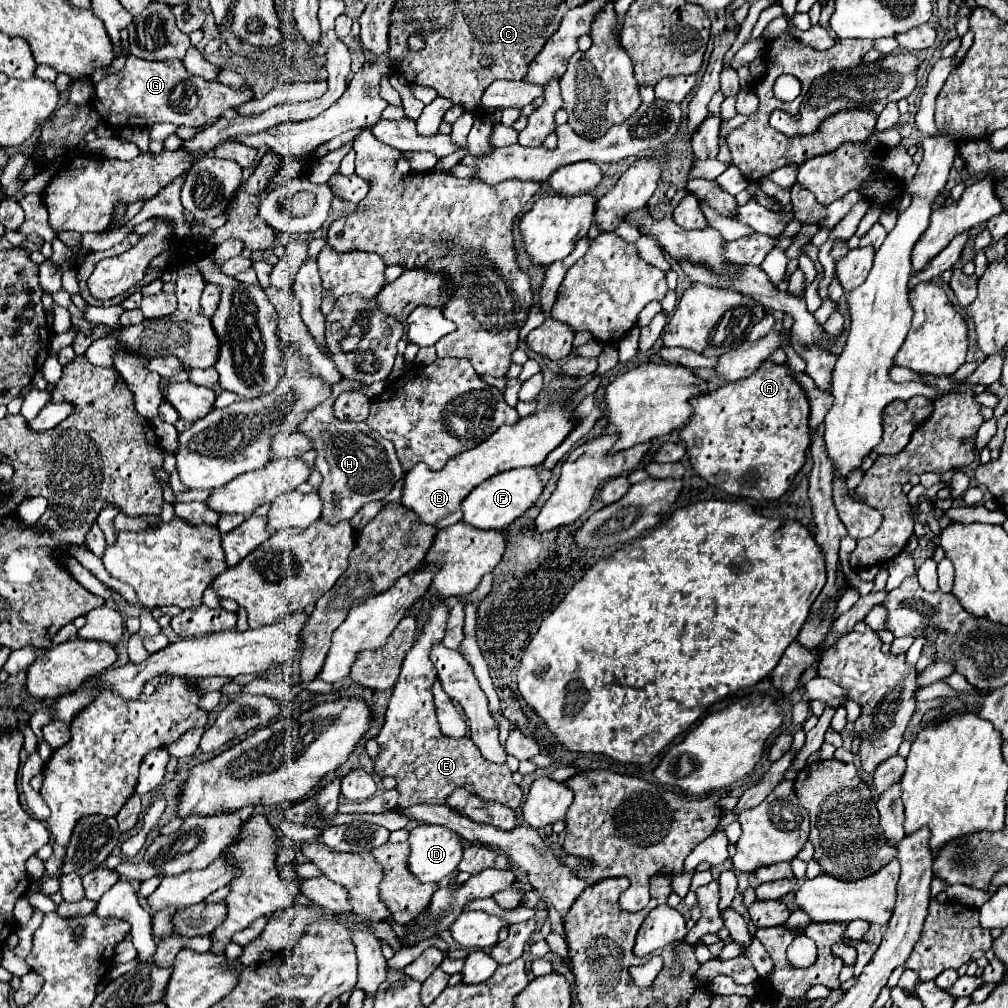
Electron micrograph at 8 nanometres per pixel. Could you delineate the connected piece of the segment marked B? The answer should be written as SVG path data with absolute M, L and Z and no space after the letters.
M568 392L564 396L558 396L554 402L550 402L544 410L530 414L526 418L520 418L514 426L506 424L500 426L492 438L482 442L482 446L476 446L474 450L466 450L450 462L442 470L430 470L426 464L416 464L414 470L406 474L404 484L404 496L402 504L418 514L418 518L426 524L434 524L438 528L452 526L462 520L460 504L462 500L484 480L514 468L524 466L538 466L546 460L546 456L558 448L566 436L576 428L576 412L574 408L568 408L568 402L572 400L574 392Z

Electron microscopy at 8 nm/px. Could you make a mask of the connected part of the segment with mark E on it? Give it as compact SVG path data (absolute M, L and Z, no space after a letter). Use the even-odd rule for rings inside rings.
M442 600L438 606L430 610L428 620L424 622L416 644L404 658L402 672L394 686L386 722L376 742L380 746L380 756L374 762L374 770L378 776L396 778L400 792L398 808L408 808L414 804L444 804L444 800L464 784L472 784L476 788L476 796L482 800L496 800L508 808L518 810L524 802L524 794L518 784L512 780L512 772L506 764L494 764L482 758L480 750L474 742L464 736L460 740L450 740L442 736L438 720L436 720L436 704L432 686L436 682L436 670L430 662L430 650L434 644L442 642L448 622L448 602Z

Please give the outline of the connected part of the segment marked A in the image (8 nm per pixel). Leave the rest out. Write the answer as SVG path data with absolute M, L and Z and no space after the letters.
M766 360L752 376L730 382L722 388L692 398L694 416L680 430L686 442L686 452L694 470L712 486L738 498L778 500L794 482L794 476L804 466L806 450L810 446L810 404L804 388L794 380L790 368Z

